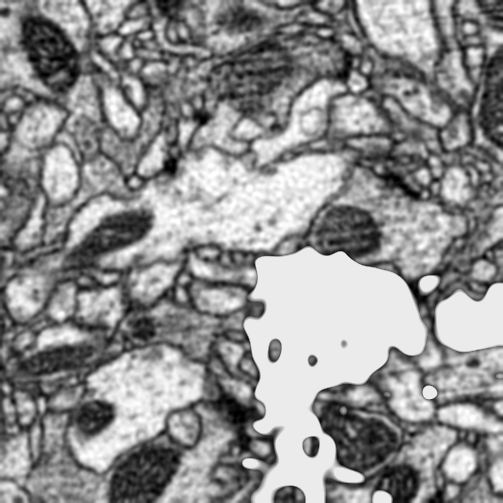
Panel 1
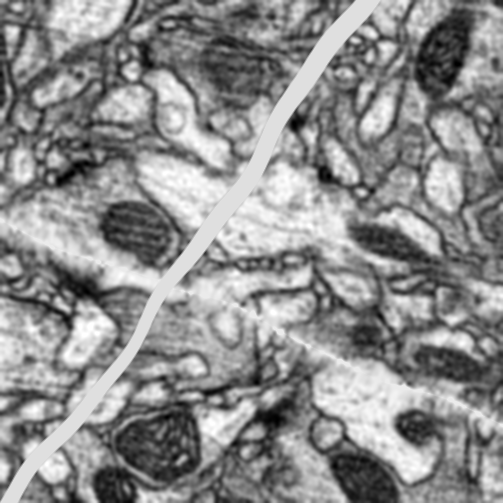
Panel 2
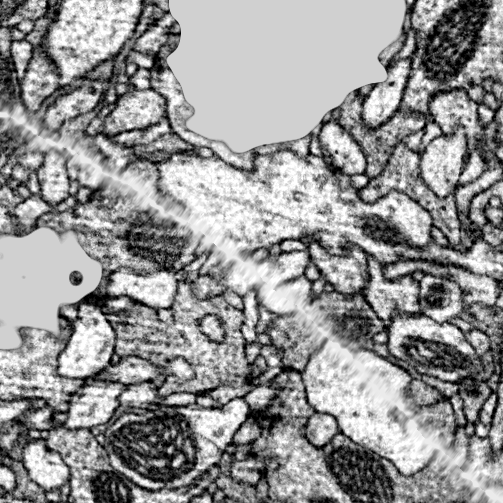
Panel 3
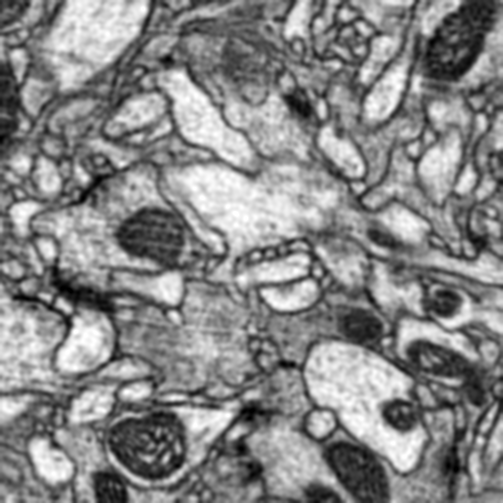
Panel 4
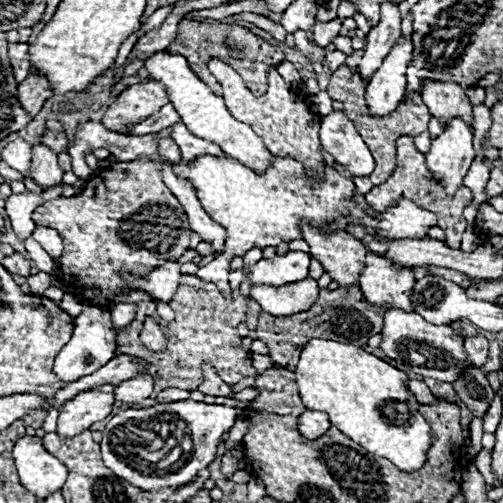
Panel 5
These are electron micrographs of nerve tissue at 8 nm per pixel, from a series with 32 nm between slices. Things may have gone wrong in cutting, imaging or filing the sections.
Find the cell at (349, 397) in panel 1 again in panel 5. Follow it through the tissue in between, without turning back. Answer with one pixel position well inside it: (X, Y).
(135, 390)

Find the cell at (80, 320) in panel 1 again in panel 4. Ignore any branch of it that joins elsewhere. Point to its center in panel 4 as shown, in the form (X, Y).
(392, 296)

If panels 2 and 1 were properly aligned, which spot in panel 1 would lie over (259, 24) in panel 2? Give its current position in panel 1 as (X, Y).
(232, 29)

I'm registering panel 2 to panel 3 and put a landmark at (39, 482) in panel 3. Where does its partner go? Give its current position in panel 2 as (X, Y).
(44, 480)

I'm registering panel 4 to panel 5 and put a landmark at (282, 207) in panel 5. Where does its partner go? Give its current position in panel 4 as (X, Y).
(279, 208)

